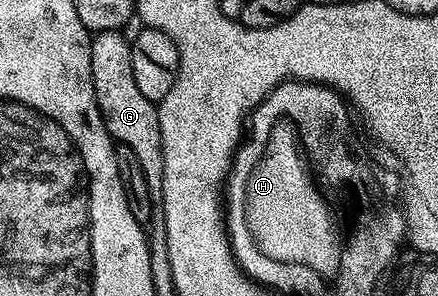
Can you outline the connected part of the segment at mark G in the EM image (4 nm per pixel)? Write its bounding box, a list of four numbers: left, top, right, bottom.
[90,29,164,203]

